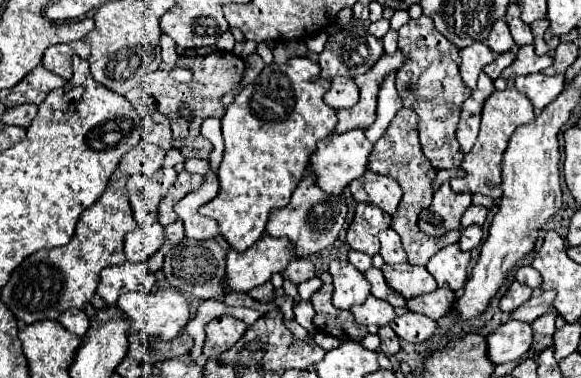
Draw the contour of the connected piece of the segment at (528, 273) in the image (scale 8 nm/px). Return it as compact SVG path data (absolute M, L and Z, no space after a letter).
M529 265L527 267L519 267L517 273L515 273L515 277L517 277L519 283L531 287L535 293L541 291L541 275L533 267L529 267Z

